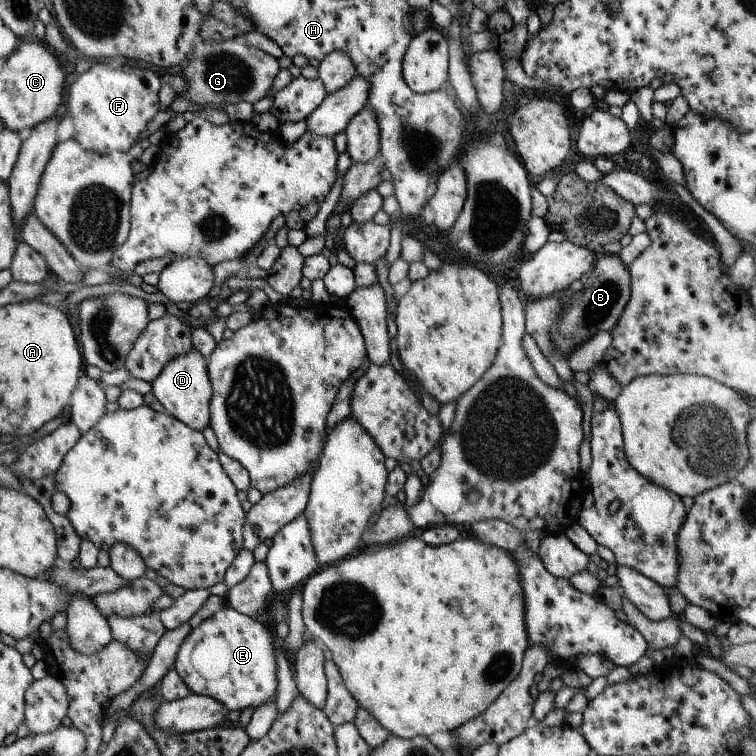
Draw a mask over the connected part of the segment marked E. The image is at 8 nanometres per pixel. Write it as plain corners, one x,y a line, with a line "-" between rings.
224,605
220,610
190,629
181,641
174,658
174,671
196,695
209,695
224,704
228,710
242,711
248,706
258,707
270,698
275,700
275,660
271,637
275,636
265,620
253,618

